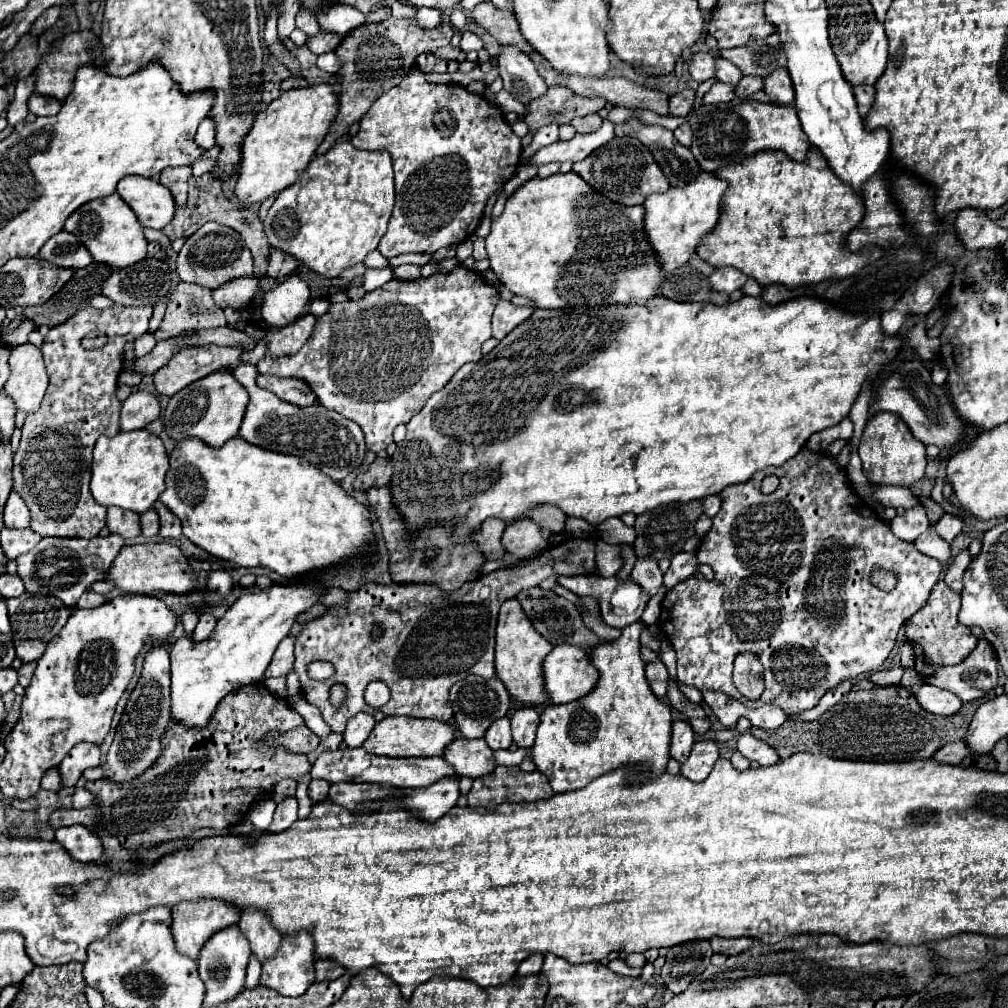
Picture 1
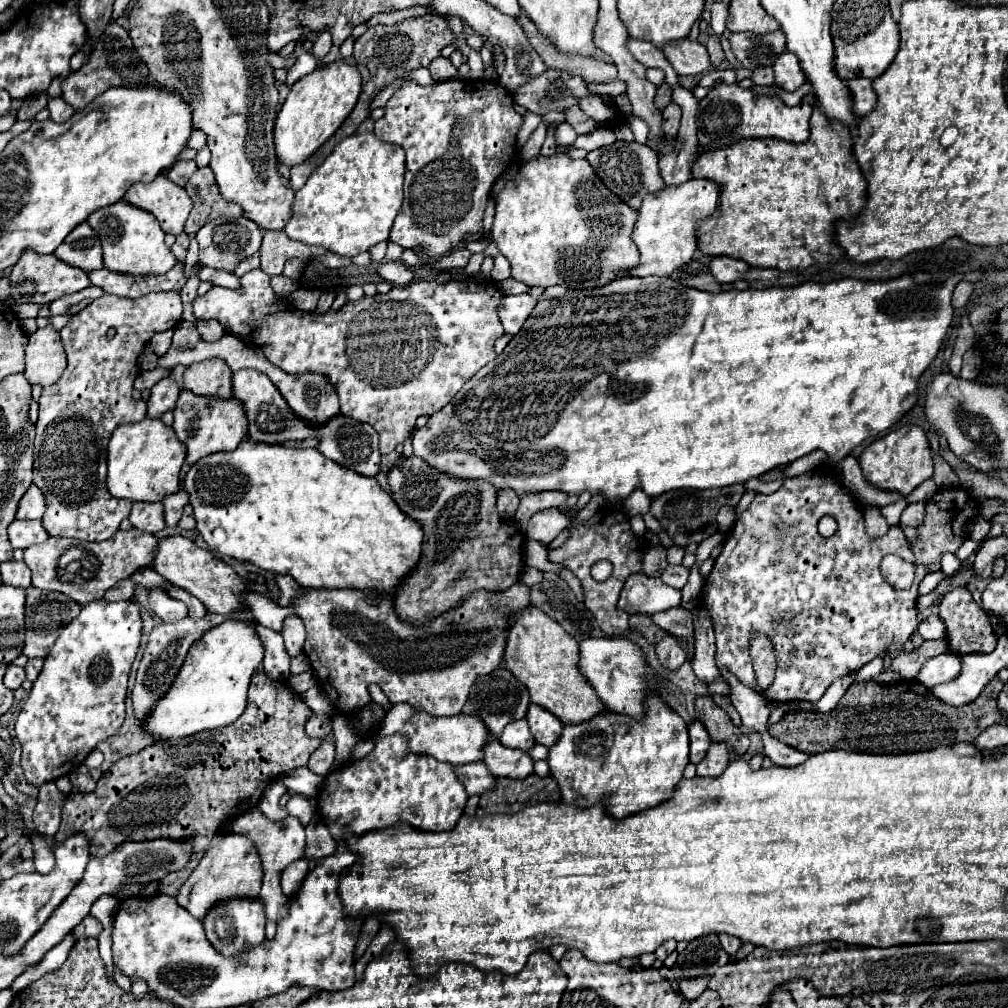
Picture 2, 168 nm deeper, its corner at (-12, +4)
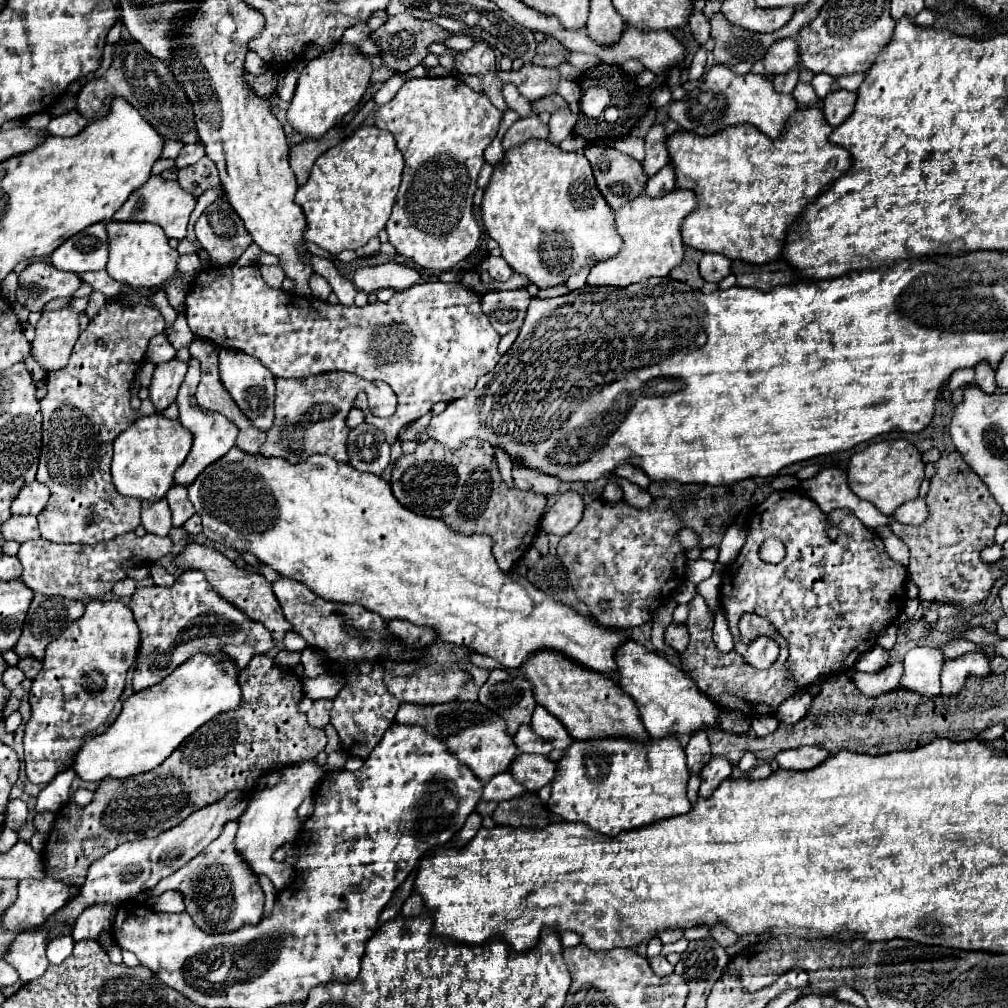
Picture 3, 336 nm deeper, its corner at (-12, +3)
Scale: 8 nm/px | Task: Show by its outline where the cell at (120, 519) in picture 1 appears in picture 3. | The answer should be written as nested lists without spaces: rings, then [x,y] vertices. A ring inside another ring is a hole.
[[[167,500],[163,502],[143,502],[141,504],[141,526],[157,536],[167,536],[171,530],[171,512]]]

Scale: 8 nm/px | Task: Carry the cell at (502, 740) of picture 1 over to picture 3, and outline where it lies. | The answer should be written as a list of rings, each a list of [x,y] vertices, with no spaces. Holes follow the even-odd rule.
[[[521,724],[521,726],[519,726],[517,734],[513,736],[513,742],[515,742],[517,750],[519,750],[519,752],[525,752],[525,754],[543,754],[543,756],[547,756],[547,754],[553,750],[551,744],[549,744],[547,740],[539,738],[539,736],[531,730],[529,724]]]

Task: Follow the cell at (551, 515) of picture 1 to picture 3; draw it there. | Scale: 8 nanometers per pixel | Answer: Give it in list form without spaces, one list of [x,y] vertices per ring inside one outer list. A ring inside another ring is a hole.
[[[513,466],[513,480],[519,490],[533,490],[535,494],[553,496],[557,494],[559,480],[547,474],[539,474],[535,470],[523,470],[521,466]]]

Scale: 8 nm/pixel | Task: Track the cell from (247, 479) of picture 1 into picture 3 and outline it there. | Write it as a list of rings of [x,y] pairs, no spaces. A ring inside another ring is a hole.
[[[237,446],[231,448],[223,458],[219,458],[217,462],[209,464],[197,478],[193,484],[187,486],[189,490],[189,500],[195,506],[195,512],[203,518],[203,534],[213,540],[219,542],[227,548],[233,548],[237,552],[249,552],[253,554],[257,560],[261,560],[265,566],[271,566],[273,570],[277,570],[281,576],[293,578],[301,584],[305,584],[307,588],[315,590],[315,594],[319,594],[325,600],[335,600],[335,602],[347,602],[347,604],[361,604],[371,612],[377,612],[379,616],[389,620],[395,618],[403,618],[409,620],[413,624],[419,626],[431,626],[439,632],[439,636],[443,638],[443,642],[451,642],[451,644],[463,644],[479,654],[487,654],[491,658],[495,658],[499,664],[507,666],[507,668],[517,668],[521,666],[521,662],[527,660],[529,654],[533,654],[537,648],[559,648],[561,654],[567,654],[571,660],[577,660],[579,664],[597,670],[601,674],[611,674],[615,668],[615,660],[613,654],[617,650],[617,646],[627,640],[625,634],[617,632],[615,628],[607,628],[607,626],[599,626],[593,620],[583,618],[581,614],[577,614],[575,610],[571,610],[565,604],[557,604],[555,600],[547,598],[539,588],[535,588],[533,584],[529,584],[525,578],[513,576],[513,574],[503,574],[503,570],[499,570],[493,554],[491,554],[491,538],[487,536],[461,536],[455,534],[453,530],[447,530],[443,520],[435,520],[435,518],[427,518],[427,516],[419,516],[407,508],[403,508],[393,492],[389,482],[385,482],[381,476],[375,474],[367,474],[367,472],[359,472],[353,470],[349,464],[343,462],[335,462],[333,458],[325,456],[325,454],[313,454],[311,458],[305,458],[303,462],[291,464],[285,458],[265,458],[259,454],[245,454],[243,450],[239,450]]]

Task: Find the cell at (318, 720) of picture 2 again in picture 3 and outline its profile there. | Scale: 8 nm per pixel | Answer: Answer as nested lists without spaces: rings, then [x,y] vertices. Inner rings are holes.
[[[315,700],[313,708],[307,712],[307,720],[313,728],[325,728],[329,724],[329,712],[331,712],[331,700]]]

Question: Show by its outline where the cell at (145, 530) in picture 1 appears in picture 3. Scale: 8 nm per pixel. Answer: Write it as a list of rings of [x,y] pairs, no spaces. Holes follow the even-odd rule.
[[[175,484],[167,492],[165,498],[167,498],[171,514],[173,514],[173,526],[183,526],[183,522],[195,514],[195,510],[193,510],[193,506],[191,506],[191,502],[187,498],[187,488],[185,486]]]

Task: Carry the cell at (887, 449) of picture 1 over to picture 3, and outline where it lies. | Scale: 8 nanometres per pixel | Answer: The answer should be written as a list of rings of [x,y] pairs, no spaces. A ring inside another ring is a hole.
[[[901,438],[891,442],[879,442],[861,452],[855,452],[849,460],[847,476],[851,490],[859,498],[869,500],[885,516],[891,516],[901,504],[919,496],[919,486],[925,478],[923,468],[925,464],[921,460],[921,452],[909,440]]]

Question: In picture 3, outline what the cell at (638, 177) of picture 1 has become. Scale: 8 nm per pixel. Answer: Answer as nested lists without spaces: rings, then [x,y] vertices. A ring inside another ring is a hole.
[[[587,146],[585,158],[591,162],[597,186],[613,210],[643,194],[649,178],[639,160],[611,146]]]

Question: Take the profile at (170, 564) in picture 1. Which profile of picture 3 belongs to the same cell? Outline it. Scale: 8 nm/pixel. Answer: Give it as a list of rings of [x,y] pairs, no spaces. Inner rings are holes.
[[[187,544],[185,550],[181,554],[177,554],[173,558],[173,566],[179,568],[179,570],[199,570],[205,574],[207,582],[211,584],[211,588],[221,596],[225,598],[227,602],[231,602],[237,610],[241,610],[247,618],[251,618],[253,622],[259,622],[263,624],[271,636],[281,642],[285,632],[291,630],[289,622],[285,622],[285,616],[281,612],[281,606],[273,594],[273,588],[271,588],[271,582],[267,582],[261,574],[257,572],[247,572],[247,570],[239,570],[235,566],[233,560],[229,560],[227,556],[223,556],[221,552],[209,548],[209,546],[203,546],[203,544]]]

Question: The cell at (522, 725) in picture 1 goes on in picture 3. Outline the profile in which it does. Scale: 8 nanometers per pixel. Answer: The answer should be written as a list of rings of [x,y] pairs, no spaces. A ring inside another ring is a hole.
[[[543,706],[535,708],[531,718],[531,728],[541,738],[547,738],[547,742],[551,742],[551,746],[557,750],[565,750],[573,740],[565,730],[565,726],[555,716],[551,716]]]

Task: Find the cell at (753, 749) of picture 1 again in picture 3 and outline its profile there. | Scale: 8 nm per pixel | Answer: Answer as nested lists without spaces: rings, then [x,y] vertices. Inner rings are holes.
[[[801,746],[795,750],[783,750],[777,752],[775,760],[785,770],[809,770],[819,766],[825,758],[829,758],[829,752],[819,746]]]

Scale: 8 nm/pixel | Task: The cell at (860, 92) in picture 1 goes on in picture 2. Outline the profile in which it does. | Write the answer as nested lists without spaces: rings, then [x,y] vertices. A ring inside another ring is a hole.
[[[849,79],[847,89],[851,89],[851,99],[853,99],[853,109],[855,117],[865,117],[873,107],[875,107],[875,91],[871,87],[871,79]]]

